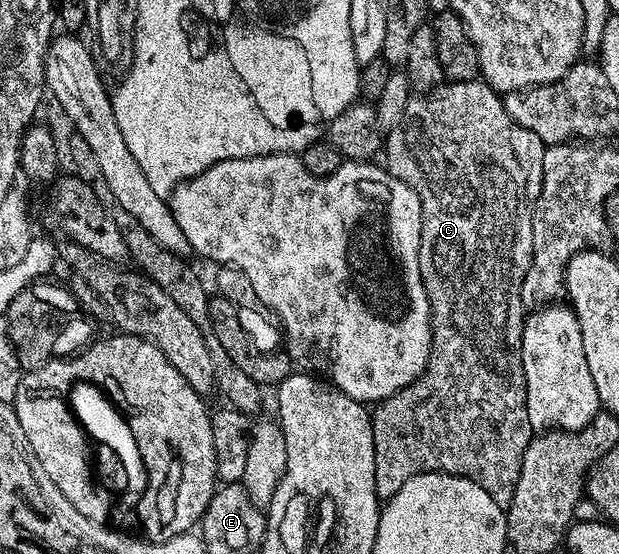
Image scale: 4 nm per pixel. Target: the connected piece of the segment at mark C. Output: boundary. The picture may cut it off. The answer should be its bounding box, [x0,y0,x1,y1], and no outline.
[372,82,546,508]

